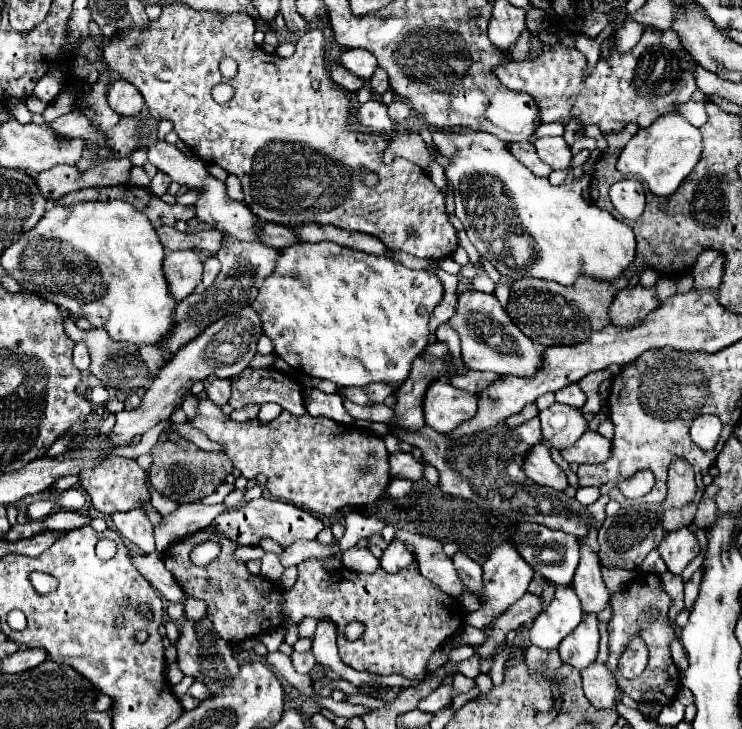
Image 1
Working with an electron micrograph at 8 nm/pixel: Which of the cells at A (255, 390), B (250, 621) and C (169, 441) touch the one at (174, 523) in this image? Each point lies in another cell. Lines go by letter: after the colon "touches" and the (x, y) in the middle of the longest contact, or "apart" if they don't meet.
A: apart
B: touches (189, 535)
C: touches (187, 504)

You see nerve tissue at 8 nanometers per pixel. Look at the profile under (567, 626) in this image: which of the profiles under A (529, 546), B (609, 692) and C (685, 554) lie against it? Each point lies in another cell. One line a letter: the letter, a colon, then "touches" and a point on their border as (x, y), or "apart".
A: touches (563, 584)
B: apart
C: apart

